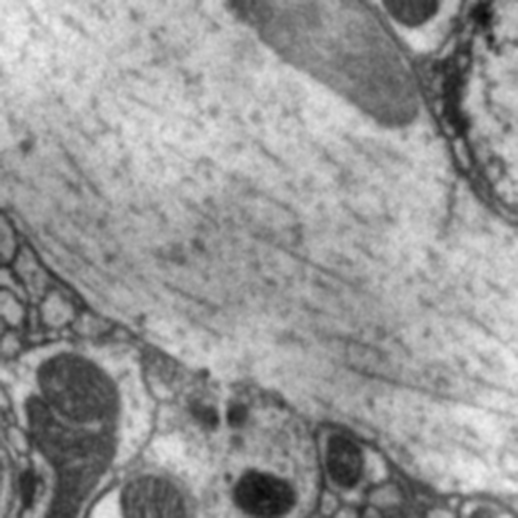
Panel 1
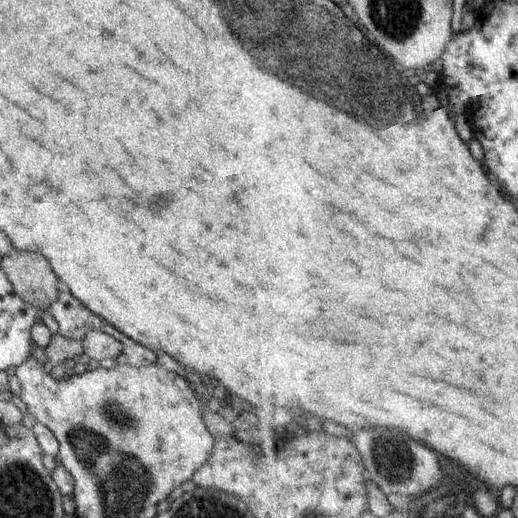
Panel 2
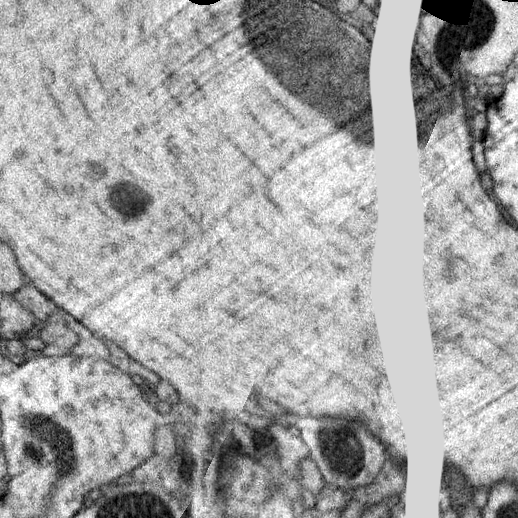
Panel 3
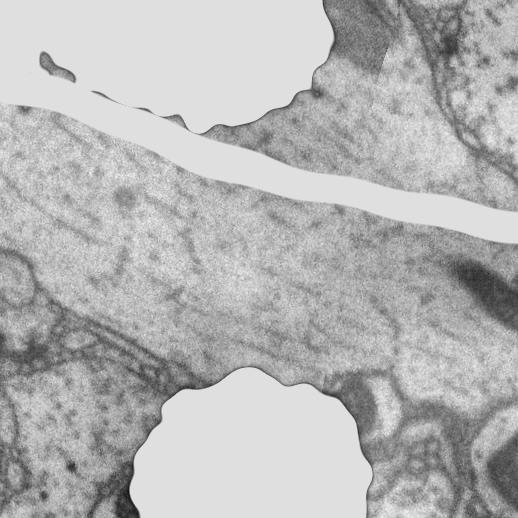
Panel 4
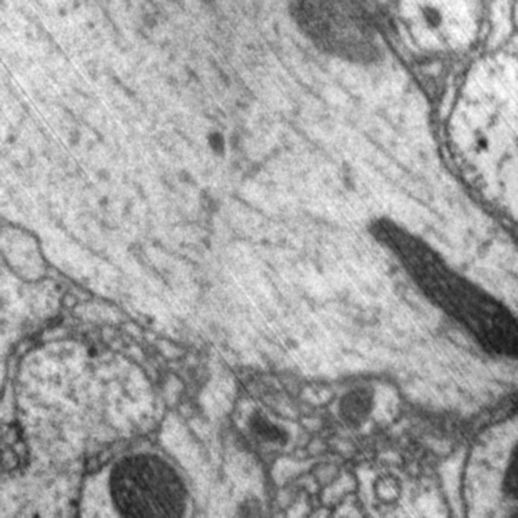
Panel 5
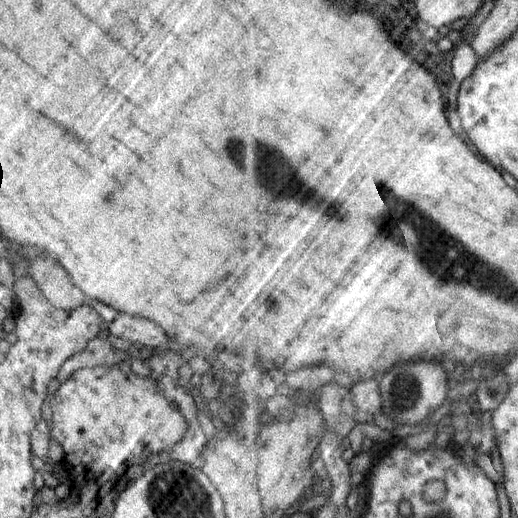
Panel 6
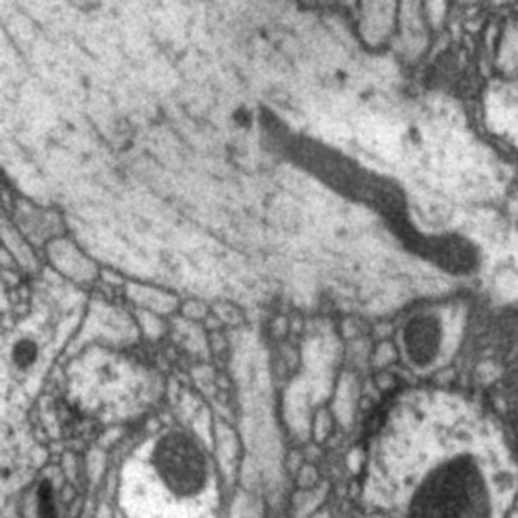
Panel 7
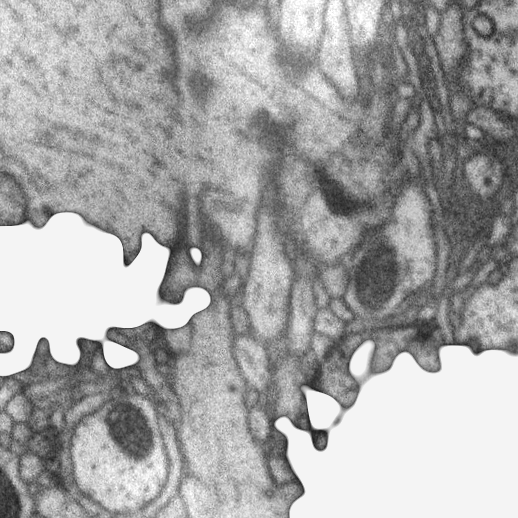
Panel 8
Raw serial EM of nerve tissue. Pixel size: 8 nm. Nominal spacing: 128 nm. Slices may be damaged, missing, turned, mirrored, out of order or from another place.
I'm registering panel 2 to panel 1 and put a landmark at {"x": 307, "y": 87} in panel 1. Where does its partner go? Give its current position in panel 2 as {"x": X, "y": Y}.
{"x": 299, "y": 112}

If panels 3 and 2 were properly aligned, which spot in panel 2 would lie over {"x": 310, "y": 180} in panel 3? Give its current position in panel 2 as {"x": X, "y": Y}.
{"x": 349, "y": 149}

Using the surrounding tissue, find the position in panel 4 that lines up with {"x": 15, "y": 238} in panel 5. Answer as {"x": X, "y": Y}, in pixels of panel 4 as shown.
{"x": 9, "y": 267}

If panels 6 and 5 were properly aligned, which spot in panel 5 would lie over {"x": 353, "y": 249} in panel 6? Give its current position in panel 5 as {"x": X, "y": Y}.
{"x": 326, "y": 241}

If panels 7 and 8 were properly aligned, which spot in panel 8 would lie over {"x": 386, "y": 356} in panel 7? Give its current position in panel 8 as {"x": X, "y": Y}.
{"x": 329, "y": 319}

